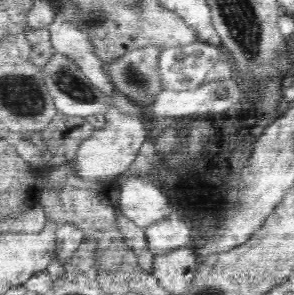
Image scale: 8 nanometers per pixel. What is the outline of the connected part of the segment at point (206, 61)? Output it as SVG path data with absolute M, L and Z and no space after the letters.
M201 40L188 45L163 48L160 75L164 90L181 92L199 87L224 55L221 46Z

